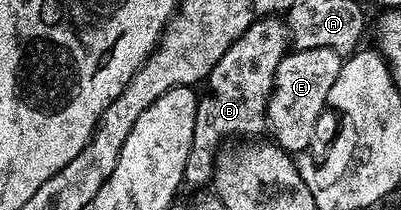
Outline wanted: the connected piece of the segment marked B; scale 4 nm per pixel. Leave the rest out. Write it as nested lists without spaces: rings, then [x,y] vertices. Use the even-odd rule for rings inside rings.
[[[280,16],[261,17],[215,63],[207,78],[209,90],[200,94],[195,115],[193,146],[187,155],[184,184],[208,186],[219,154],[228,137],[253,139],[256,133],[266,132],[269,97],[273,94],[275,71],[279,63],[290,52],[289,26]]]

